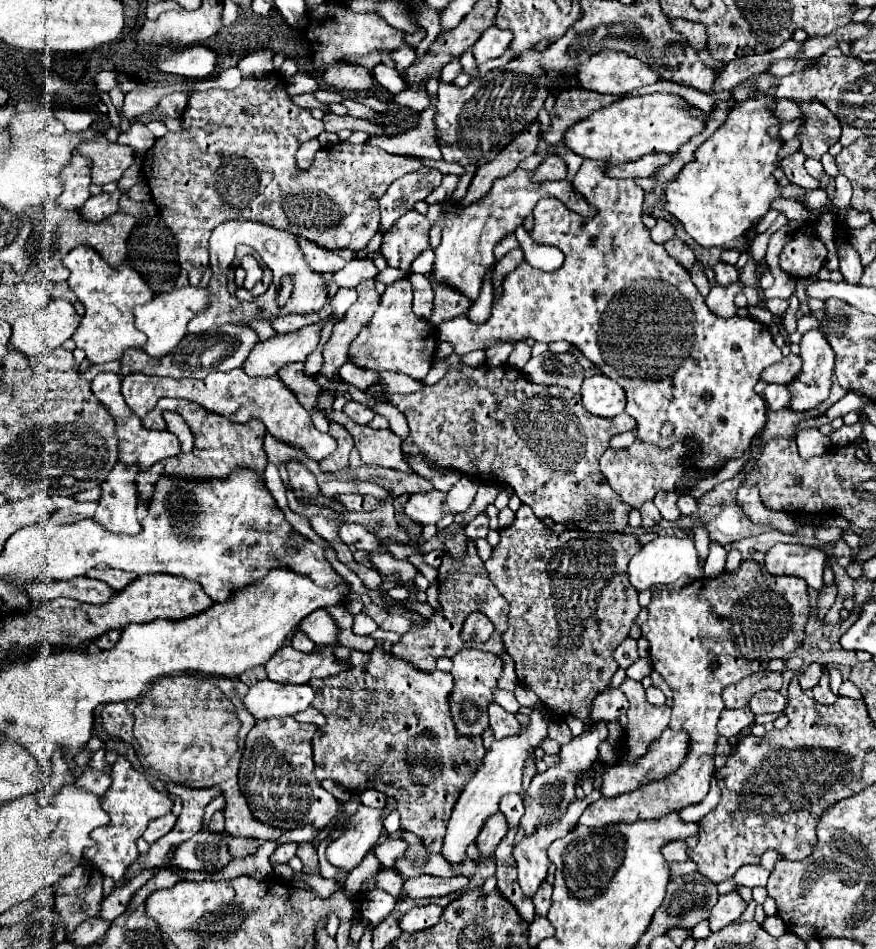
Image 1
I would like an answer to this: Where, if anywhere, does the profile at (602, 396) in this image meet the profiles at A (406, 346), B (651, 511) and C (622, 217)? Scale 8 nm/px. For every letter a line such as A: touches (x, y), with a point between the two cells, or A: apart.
A: apart
B: apart
C: touches (620, 387)

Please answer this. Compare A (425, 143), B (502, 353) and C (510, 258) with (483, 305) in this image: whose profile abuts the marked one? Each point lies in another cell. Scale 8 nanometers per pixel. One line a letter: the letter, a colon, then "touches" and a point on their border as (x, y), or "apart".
A: apart
B: apart
C: touches (491, 281)

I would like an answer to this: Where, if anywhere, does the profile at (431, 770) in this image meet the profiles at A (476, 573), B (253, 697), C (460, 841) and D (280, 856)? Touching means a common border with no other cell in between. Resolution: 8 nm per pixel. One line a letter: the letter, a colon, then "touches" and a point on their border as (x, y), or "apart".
A: touches (411, 664)
B: touches (314, 692)
C: touches (457, 799)
D: apart

